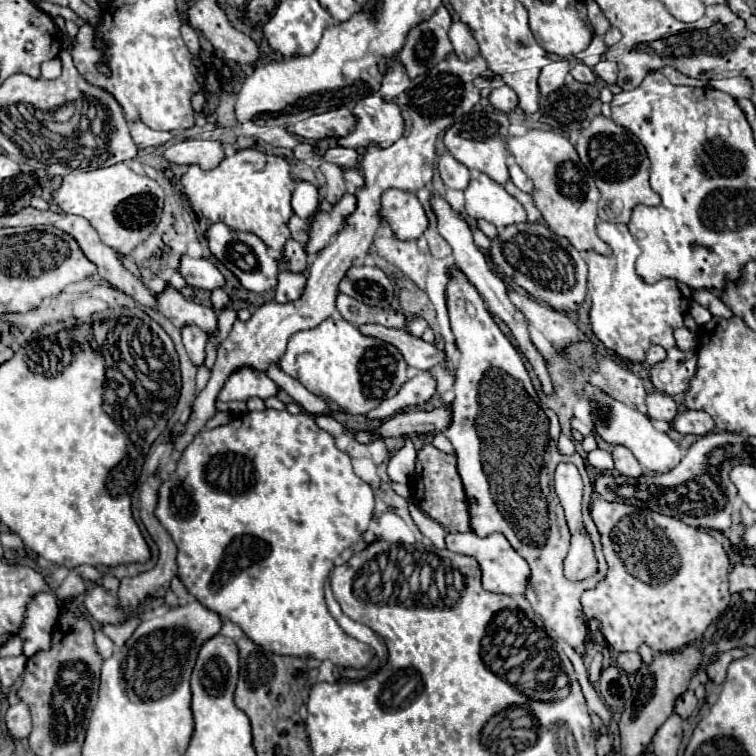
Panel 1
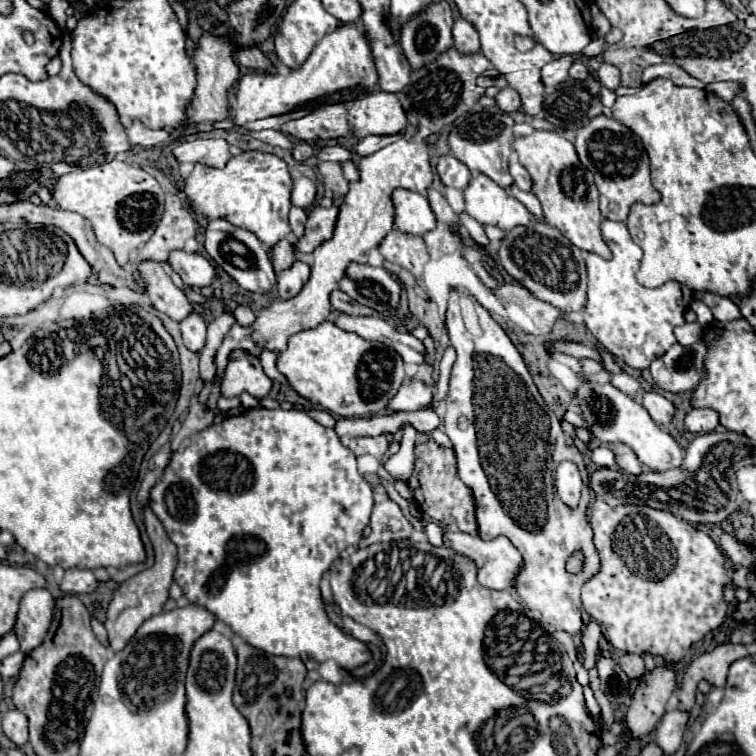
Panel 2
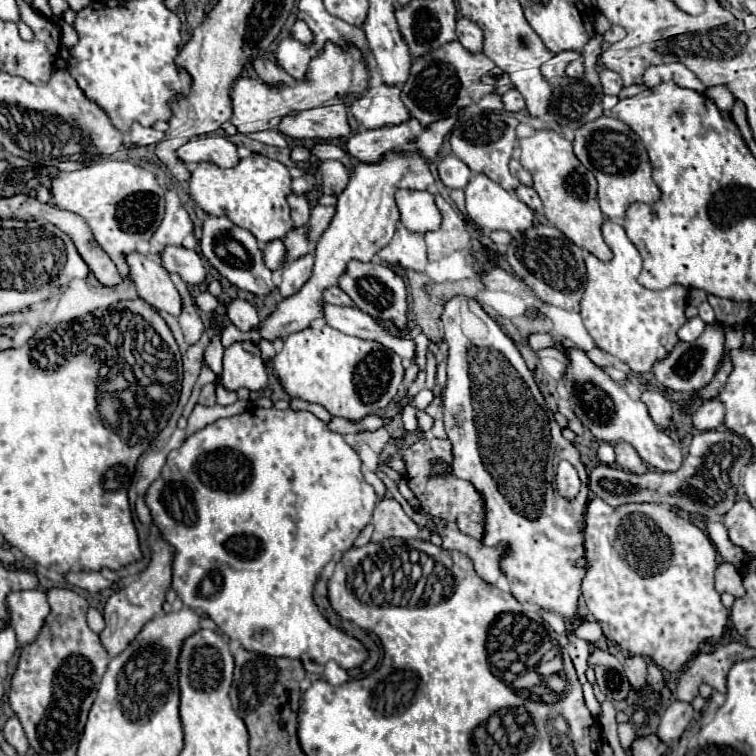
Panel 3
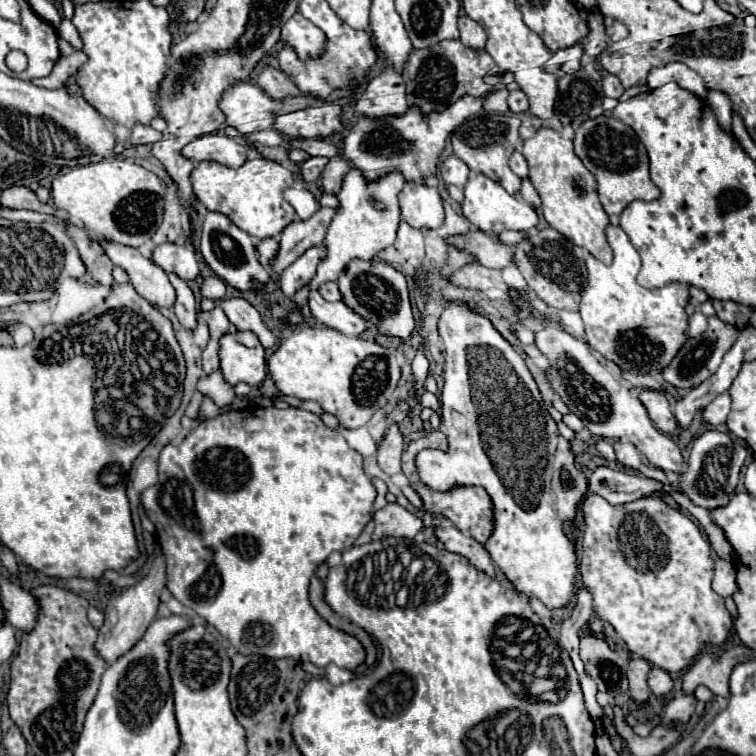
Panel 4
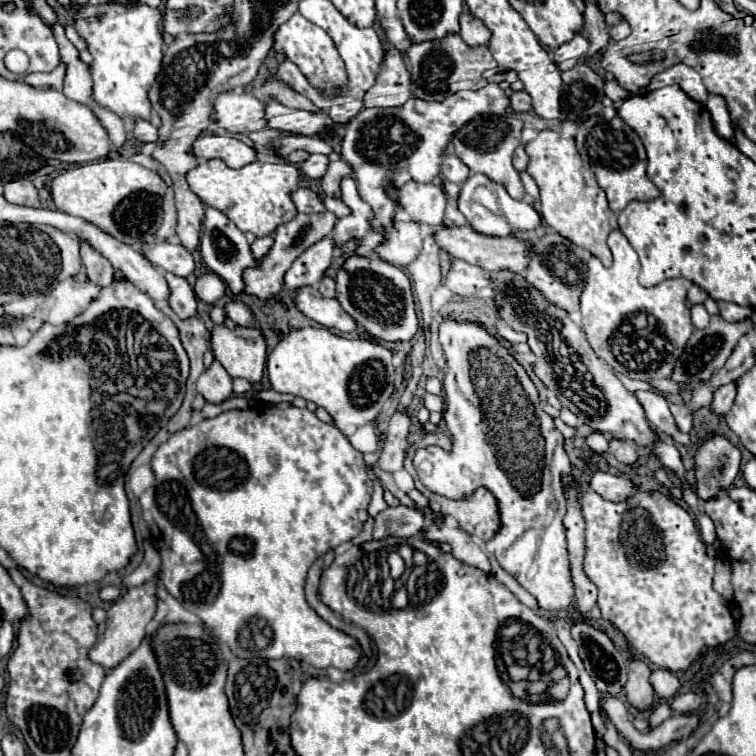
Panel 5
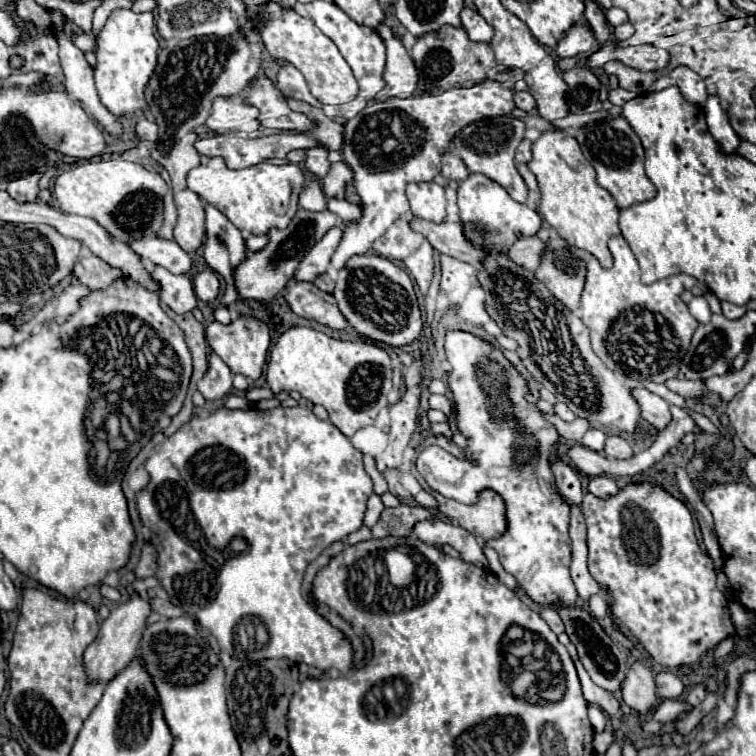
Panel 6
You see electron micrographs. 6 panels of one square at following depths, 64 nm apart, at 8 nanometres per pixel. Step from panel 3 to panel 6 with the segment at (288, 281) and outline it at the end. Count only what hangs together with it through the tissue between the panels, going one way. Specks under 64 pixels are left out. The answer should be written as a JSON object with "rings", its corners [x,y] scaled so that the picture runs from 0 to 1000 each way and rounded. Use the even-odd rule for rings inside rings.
{"rings":[[[450,299],[439,302],[437,307],[429,310],[426,317],[421,317],[407,333],[405,339],[397,344],[389,365],[386,365],[386,373],[415,373],[423,362],[431,360],[434,349],[437,349],[437,341],[452,315],[455,304]]]}

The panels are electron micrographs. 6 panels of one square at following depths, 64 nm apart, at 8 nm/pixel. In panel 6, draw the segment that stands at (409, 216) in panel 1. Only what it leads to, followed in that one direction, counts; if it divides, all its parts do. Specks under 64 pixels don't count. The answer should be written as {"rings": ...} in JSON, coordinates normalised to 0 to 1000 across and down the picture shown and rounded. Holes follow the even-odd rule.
{"rings":[[[556,241],[537,246],[537,262],[548,288],[582,296],[590,286],[590,257],[577,241]]]}

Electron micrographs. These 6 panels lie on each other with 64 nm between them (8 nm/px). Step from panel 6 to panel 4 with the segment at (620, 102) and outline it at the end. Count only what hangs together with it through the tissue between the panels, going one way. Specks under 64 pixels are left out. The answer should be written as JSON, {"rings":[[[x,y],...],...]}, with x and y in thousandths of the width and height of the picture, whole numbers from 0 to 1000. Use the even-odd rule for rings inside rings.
{"rings":[[[802,98],[802,101],[796,103],[796,111],[799,111],[799,124],[807,127],[807,130],[820,130],[823,122],[825,122],[820,106],[817,106],[812,98]]]}

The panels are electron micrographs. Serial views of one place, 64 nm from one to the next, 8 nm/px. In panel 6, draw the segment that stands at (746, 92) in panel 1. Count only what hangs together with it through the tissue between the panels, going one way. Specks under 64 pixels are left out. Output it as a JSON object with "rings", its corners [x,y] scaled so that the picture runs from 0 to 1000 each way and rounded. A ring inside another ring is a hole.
{"rings":[[[937,127],[937,135],[931,140],[934,146],[934,161],[937,161],[937,172],[944,180],[944,185],[955,193],[955,198],[960,204],[974,201],[979,185],[974,180],[974,175],[968,172],[960,148],[952,140],[952,130],[950,127]]]}

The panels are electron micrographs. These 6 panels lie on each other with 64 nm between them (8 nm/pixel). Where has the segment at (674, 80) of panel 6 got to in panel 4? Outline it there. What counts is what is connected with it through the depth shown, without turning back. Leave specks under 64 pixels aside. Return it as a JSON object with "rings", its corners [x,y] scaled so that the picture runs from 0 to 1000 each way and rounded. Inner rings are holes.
{"rings":[[[886,82],[881,87],[860,93],[860,98],[857,98],[857,116],[860,114],[870,116],[870,114],[878,114],[884,108],[894,108],[899,116],[913,119],[923,130],[934,130],[934,124],[937,124],[929,103],[918,93],[913,93],[907,85],[902,85],[902,82]]]}

